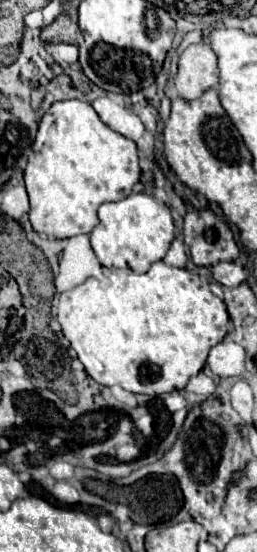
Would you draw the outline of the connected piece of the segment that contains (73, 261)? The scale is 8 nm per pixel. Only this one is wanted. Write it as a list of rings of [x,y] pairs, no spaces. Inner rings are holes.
[[[85,234],[67,240],[67,246],[59,256],[55,286],[57,292],[63,292],[59,294],[57,302],[57,322],[63,328],[63,336],[71,342],[71,348],[83,362],[87,374],[103,386],[121,386],[133,394],[159,396],[165,392],[183,390],[189,378],[199,374],[205,366],[211,346],[219,344],[229,332],[227,308],[223,300],[209,290],[209,282],[203,282],[197,274],[185,268],[173,268],[165,262],[155,262],[145,274],[103,268],[89,244],[89,236]]]

